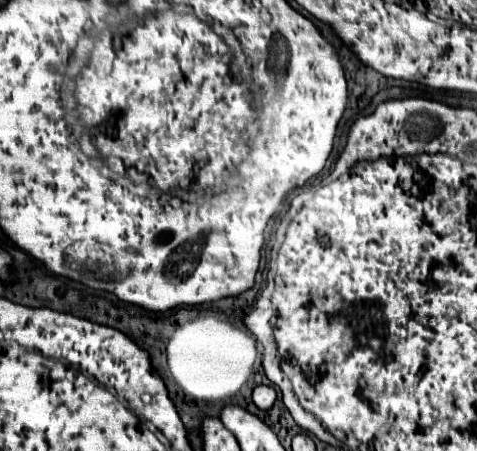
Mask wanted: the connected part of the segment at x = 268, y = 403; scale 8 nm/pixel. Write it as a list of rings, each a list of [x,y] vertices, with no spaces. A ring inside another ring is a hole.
[[[258,385],[254,387],[254,403],[258,409],[270,409],[276,401],[276,391],[270,385]]]

